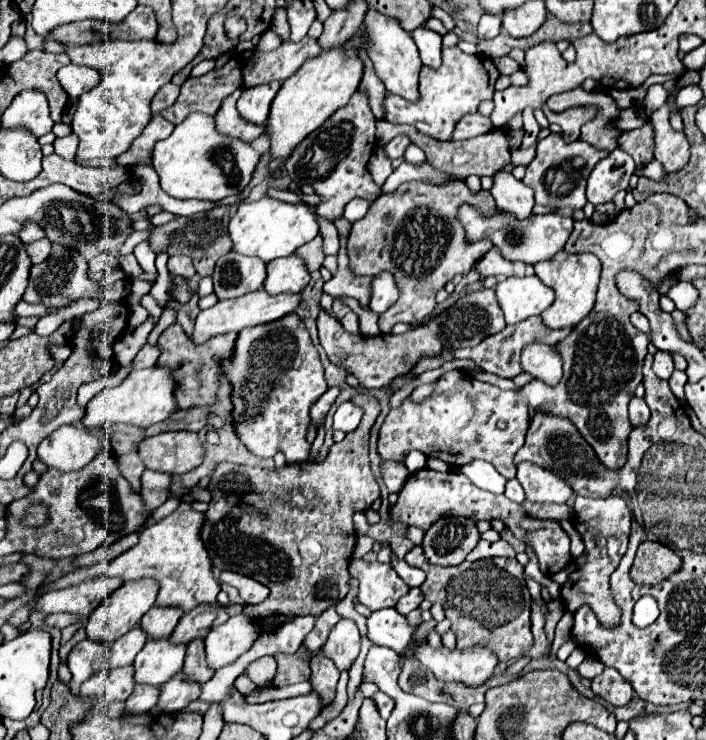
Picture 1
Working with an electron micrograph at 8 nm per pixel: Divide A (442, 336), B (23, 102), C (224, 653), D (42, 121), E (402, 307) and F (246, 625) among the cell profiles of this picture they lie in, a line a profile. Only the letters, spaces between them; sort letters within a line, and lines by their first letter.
A
B D
C F
E

